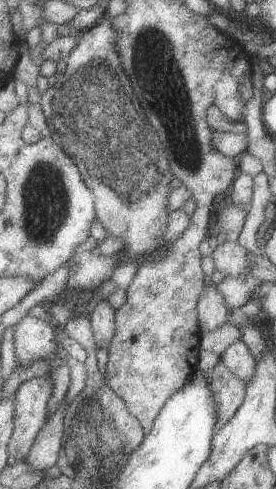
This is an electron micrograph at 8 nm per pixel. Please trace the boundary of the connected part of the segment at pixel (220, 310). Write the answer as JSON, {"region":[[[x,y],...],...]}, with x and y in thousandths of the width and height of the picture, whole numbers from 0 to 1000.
{"region":[[[790,581],[739,583],[721,618],[721,656],[728,681],[754,681],[797,673],[826,661],[841,632],[826,630],[822,613],[804,595],[790,595]]]}

